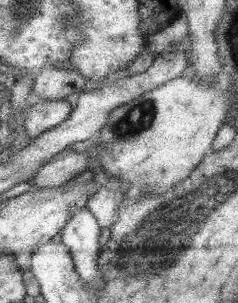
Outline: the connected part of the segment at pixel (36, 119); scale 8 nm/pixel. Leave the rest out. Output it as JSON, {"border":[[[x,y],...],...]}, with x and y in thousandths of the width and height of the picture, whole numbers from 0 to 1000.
{"border":[[[176,330],[126,350],[101,416],[122,455],[155,455],[168,442],[256,409],[290,389],[298,347],[273,330]]]}

